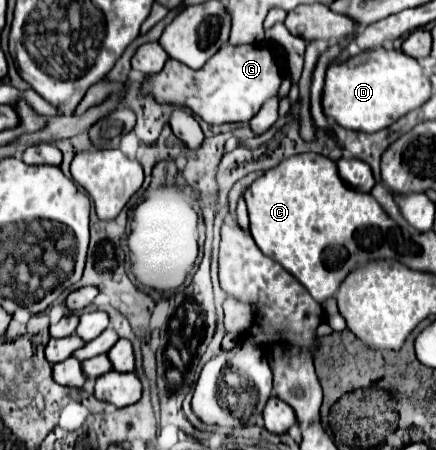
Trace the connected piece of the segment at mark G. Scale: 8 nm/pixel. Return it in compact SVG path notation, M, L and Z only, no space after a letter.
M224 44L208 64L200 70L190 70L182 62L168 60L164 70L156 76L148 76L144 92L152 94L162 104L184 106L198 114L208 124L224 124L224 122L248 122L280 88L280 64L276 60L276 52L264 44L260 46L232 46Z

